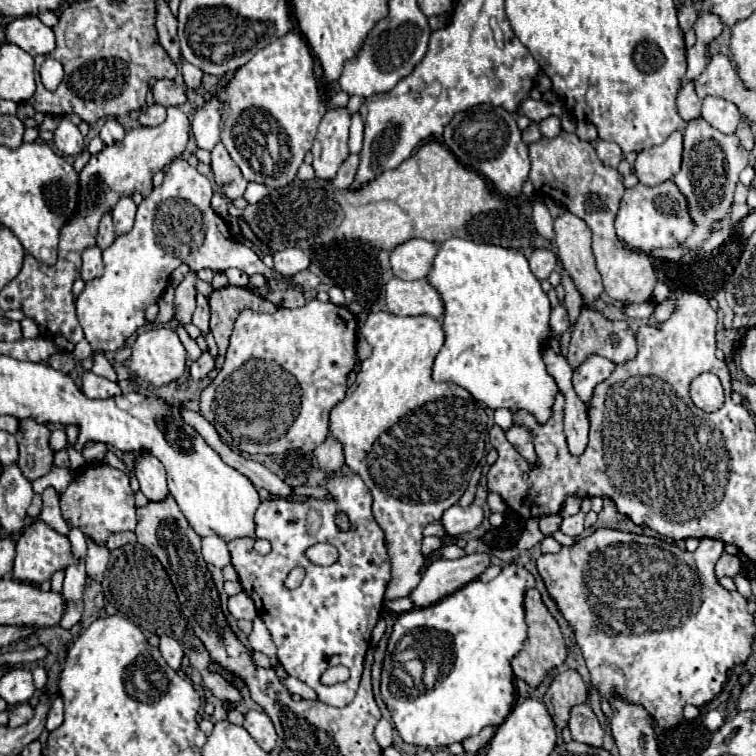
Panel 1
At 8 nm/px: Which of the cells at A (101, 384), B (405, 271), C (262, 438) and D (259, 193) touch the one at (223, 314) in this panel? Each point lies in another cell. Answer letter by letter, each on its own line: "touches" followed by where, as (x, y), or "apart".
A: apart
B: apart
C: touches (239, 315)
D: apart

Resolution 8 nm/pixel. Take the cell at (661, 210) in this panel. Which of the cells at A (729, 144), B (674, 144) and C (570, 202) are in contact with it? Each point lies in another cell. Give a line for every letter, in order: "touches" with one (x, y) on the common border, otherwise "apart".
A: touches (688, 207)
B: touches (656, 184)
C: touches (616, 232)

